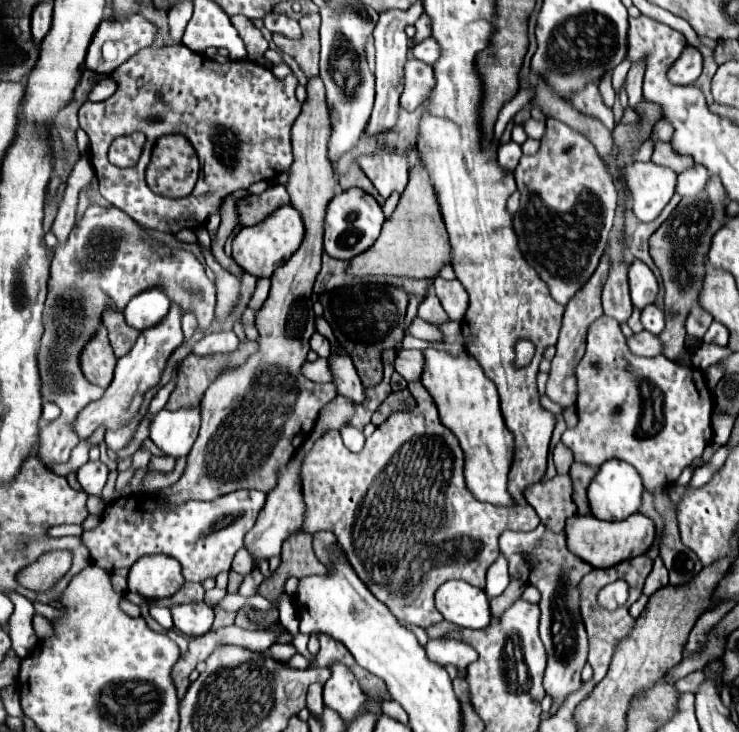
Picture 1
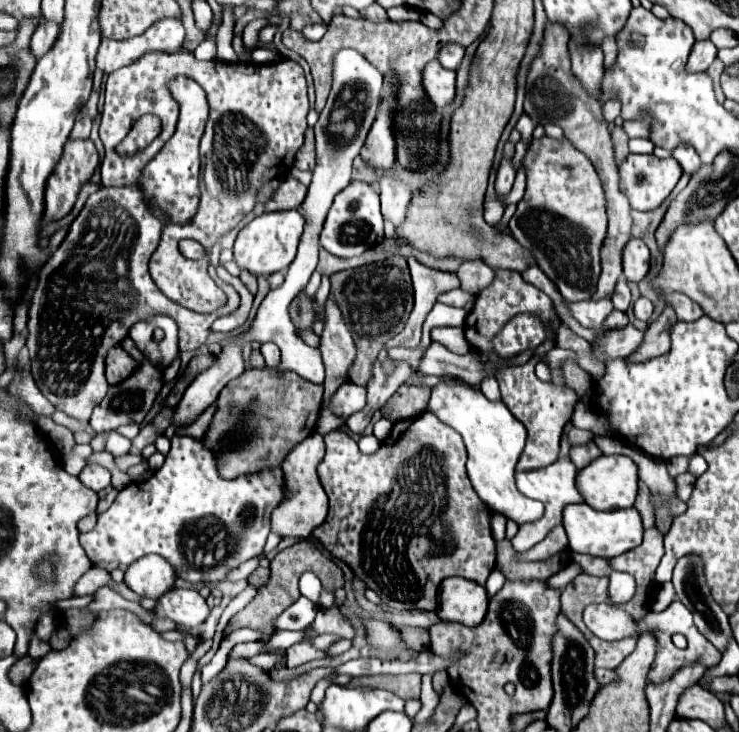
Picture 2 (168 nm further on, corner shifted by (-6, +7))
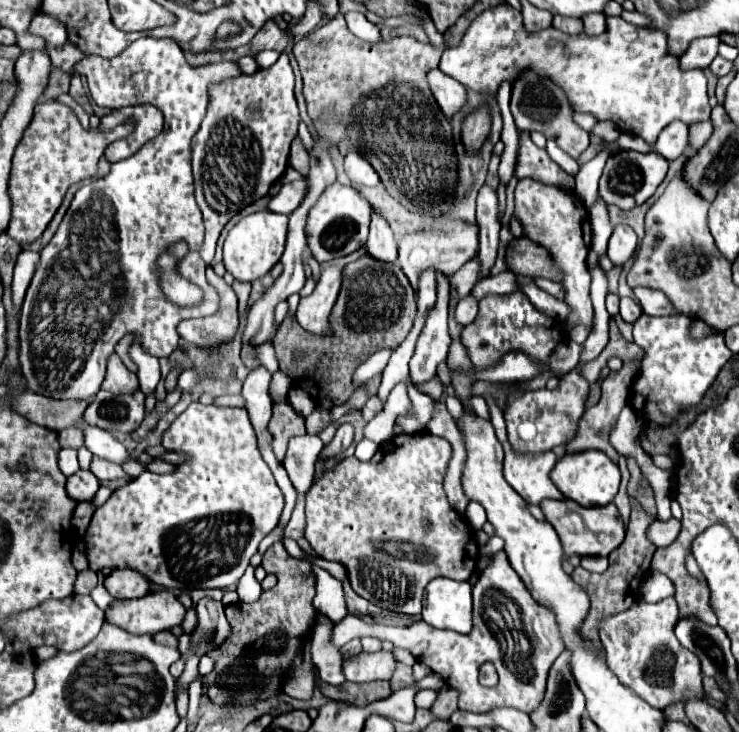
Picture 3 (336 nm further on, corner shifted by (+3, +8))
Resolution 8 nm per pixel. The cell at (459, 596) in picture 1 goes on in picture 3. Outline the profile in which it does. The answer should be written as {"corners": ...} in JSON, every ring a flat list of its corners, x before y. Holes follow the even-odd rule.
{"corners":[[434,578,426,586,422,620,434,628,468,634,472,628,472,586,450,578]]}

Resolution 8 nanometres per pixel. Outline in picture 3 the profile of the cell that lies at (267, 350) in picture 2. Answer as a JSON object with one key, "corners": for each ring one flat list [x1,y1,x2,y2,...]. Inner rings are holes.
{"corners":[[260,344,256,348,256,356,260,360,262,366,266,366,270,372,276,372,278,370,278,360,276,360,276,352,274,352,274,346,272,344]]}

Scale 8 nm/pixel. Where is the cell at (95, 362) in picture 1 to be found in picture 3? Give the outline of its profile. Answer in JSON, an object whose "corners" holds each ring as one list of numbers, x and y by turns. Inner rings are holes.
{"corners":[[112,354,108,360,108,370,102,382,102,390,114,392,114,394,126,394,126,392,134,392,136,388,138,388,136,374,122,364,118,354]]}

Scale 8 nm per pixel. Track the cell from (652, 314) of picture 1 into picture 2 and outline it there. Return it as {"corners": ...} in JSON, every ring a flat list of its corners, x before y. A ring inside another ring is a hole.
{"corners":[[639,297,639,299,633,303,633,313,635,313,637,319,647,321,647,319,651,317,651,313,653,313,653,303,651,303,649,299,645,299,645,297]]}

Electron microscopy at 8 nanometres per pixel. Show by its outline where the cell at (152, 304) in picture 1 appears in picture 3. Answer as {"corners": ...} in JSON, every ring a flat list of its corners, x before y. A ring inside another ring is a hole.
{"corners":[[134,336,132,346,130,346,130,358,138,366,138,380,140,380,140,390,144,394,154,392,156,384,160,382,160,360,152,354,148,354,142,348,142,342,138,336]]}

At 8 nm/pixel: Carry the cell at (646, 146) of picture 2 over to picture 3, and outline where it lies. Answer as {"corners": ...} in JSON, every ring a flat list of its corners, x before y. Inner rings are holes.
{"corners":[[620,134,620,138,616,142,622,150,636,150,636,152,650,152,652,150,650,144,646,144,644,140,640,140,640,136,633,134]]}

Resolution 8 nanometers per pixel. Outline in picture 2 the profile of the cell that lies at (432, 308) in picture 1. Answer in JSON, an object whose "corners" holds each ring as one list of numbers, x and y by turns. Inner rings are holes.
{"corners":[[437,303,435,309,427,315,425,325,423,325,423,333,429,333,433,327,437,325,449,325,449,327,461,327,463,321,467,317,465,309,457,309,457,307,447,307,443,303]]}

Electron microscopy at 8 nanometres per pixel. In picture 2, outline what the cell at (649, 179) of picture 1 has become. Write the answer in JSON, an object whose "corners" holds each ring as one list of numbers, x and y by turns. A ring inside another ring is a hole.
{"corners":[[629,153,619,165,619,173,621,173,621,189,625,189,629,205,637,211,651,211,657,209,669,197,669,193,673,191,673,187,681,177,681,167,673,157,659,159,655,155]]}

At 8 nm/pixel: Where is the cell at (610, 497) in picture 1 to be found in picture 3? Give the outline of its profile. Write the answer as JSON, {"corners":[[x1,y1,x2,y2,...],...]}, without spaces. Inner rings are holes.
{"corners":[[580,452,580,456,560,458,556,468,552,470,552,480,566,498,578,502,580,506,604,506,610,504,618,494,620,468,604,452]]}

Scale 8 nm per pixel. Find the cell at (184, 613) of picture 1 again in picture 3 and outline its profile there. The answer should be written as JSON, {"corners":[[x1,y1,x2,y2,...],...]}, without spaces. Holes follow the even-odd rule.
{"corners":[[170,590,148,592,134,600,116,600,106,610,106,618,114,624,122,624,124,630,136,634,156,634,180,626,186,608]]}

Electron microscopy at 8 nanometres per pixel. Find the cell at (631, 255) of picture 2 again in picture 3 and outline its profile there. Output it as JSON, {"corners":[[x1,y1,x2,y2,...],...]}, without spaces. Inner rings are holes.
{"corners":[[616,226,608,242,608,258,614,266,624,266,636,252,636,234,630,226]]}

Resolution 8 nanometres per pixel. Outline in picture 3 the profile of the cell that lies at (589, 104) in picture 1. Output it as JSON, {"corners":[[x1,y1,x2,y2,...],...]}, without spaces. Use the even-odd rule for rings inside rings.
{"corners":[[554,16,554,28,562,30,564,34,582,34,584,32,582,20,572,20,572,18,562,18,562,16]]}

